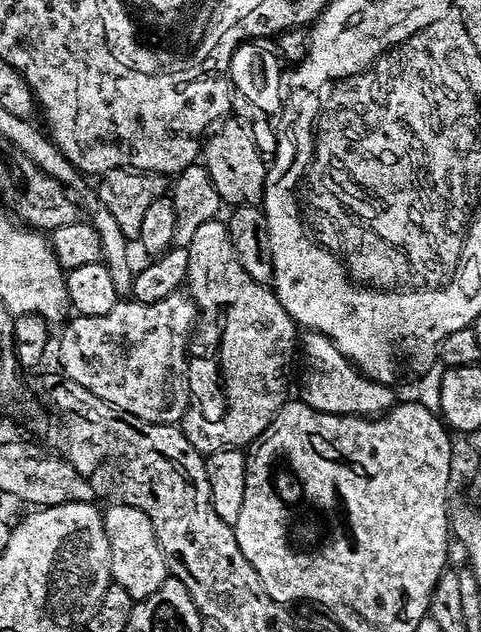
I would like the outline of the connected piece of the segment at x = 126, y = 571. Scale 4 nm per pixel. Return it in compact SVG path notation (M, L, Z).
M115 503L108 506L103 511L103 520L110 541L111 579L132 598L131 601L144 600L156 592L169 575L162 549L152 524L144 520L140 509Z

